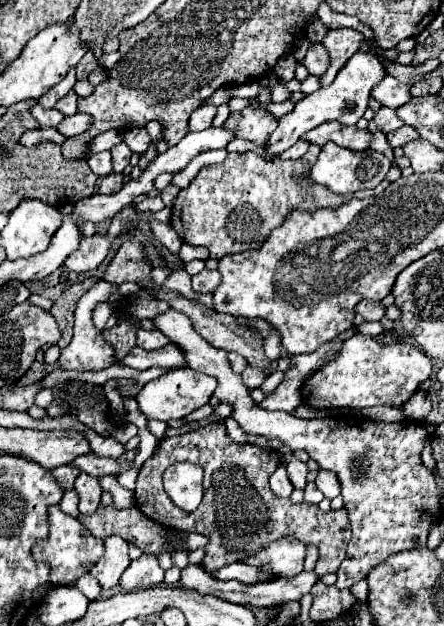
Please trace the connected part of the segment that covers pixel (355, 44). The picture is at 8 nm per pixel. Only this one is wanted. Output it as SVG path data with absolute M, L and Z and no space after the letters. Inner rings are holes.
M330 29L322 39L322 47L328 51L330 65L320 75L320 85L328 87L340 67L345 65L349 58L355 54L362 45L362 33L356 29Z

